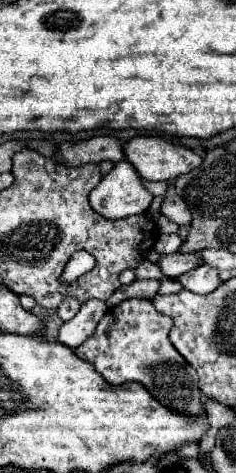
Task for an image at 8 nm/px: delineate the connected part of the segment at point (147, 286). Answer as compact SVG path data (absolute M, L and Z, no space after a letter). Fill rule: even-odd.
M136 279L134 283L130 285L122 285L118 291L114 291L114 295L110 295L110 299L106 301L108 307L112 305L118 305L122 303L122 299L130 299L130 297L144 297L144 299L152 299L158 291L158 281L156 279L146 279L146 281L140 281Z

